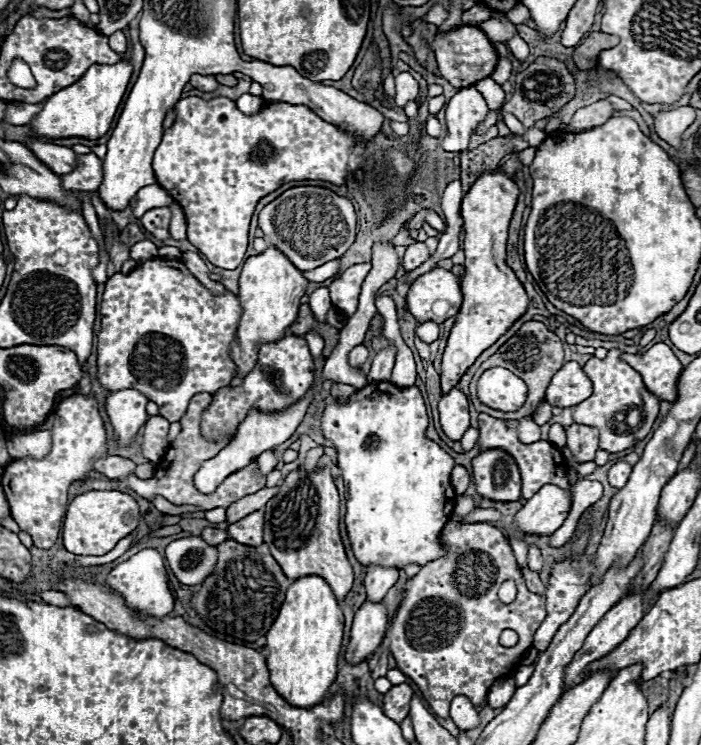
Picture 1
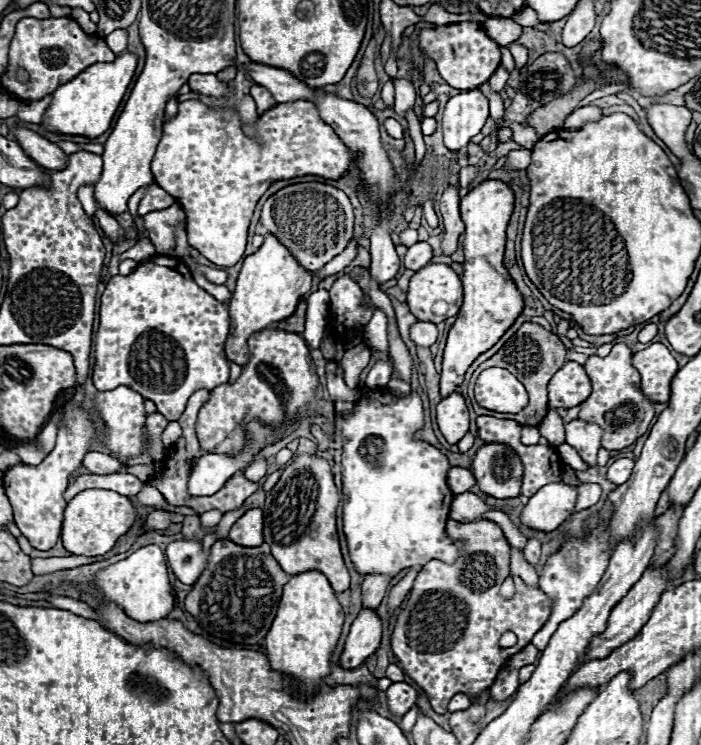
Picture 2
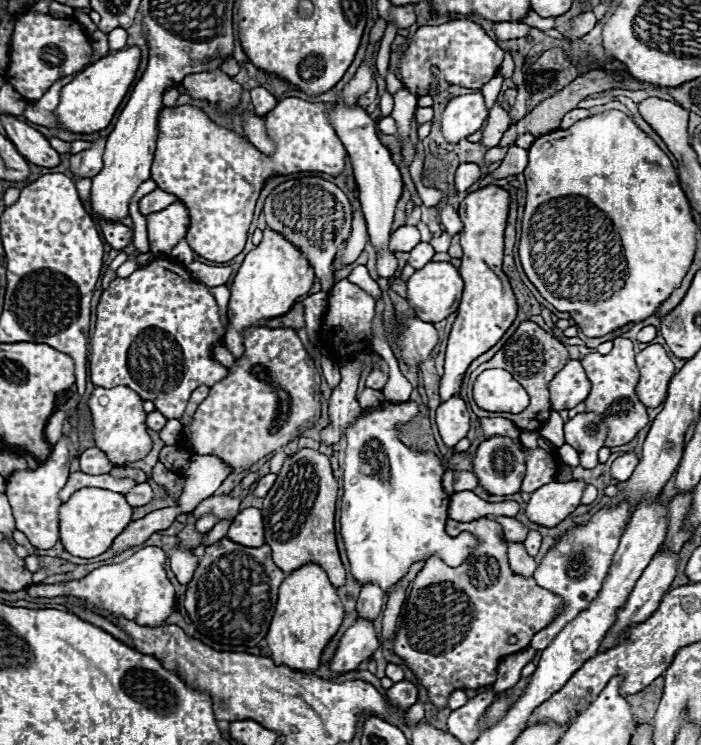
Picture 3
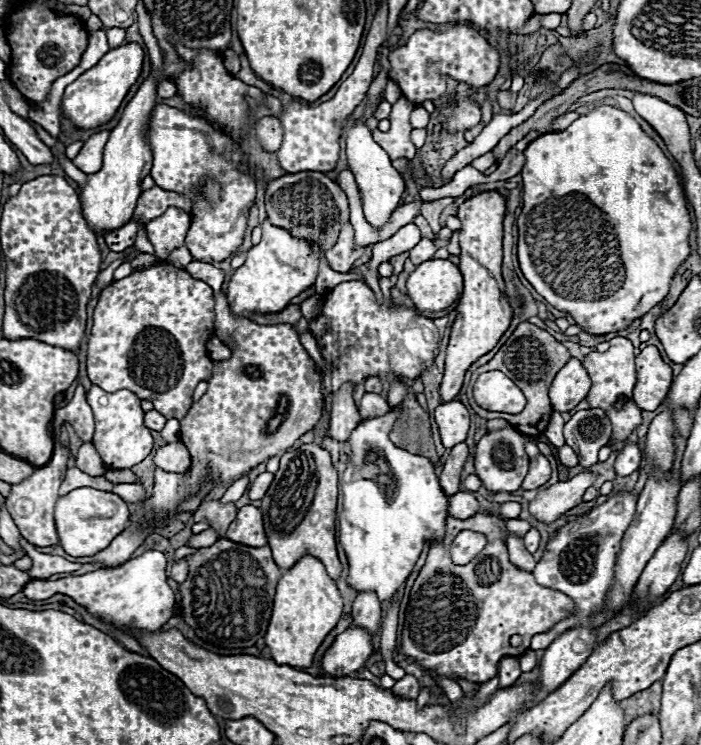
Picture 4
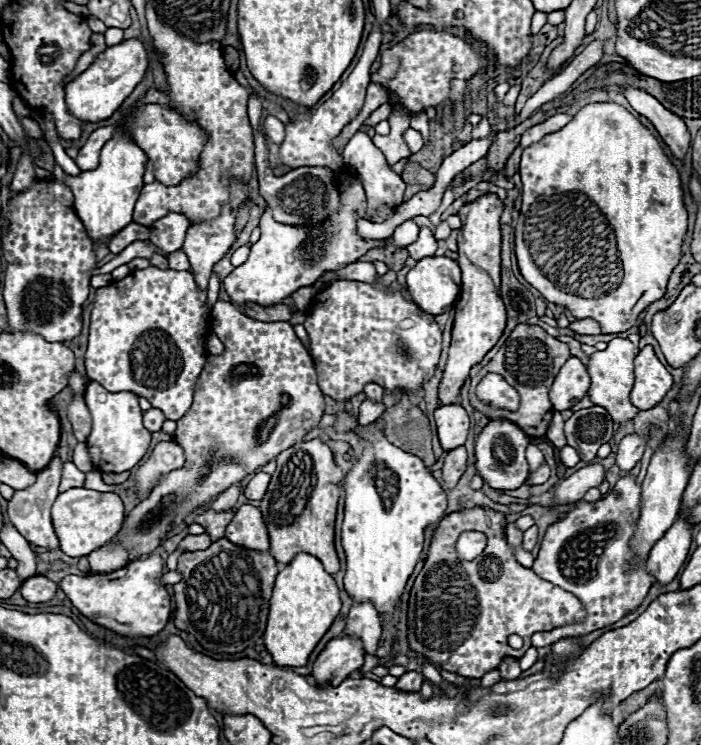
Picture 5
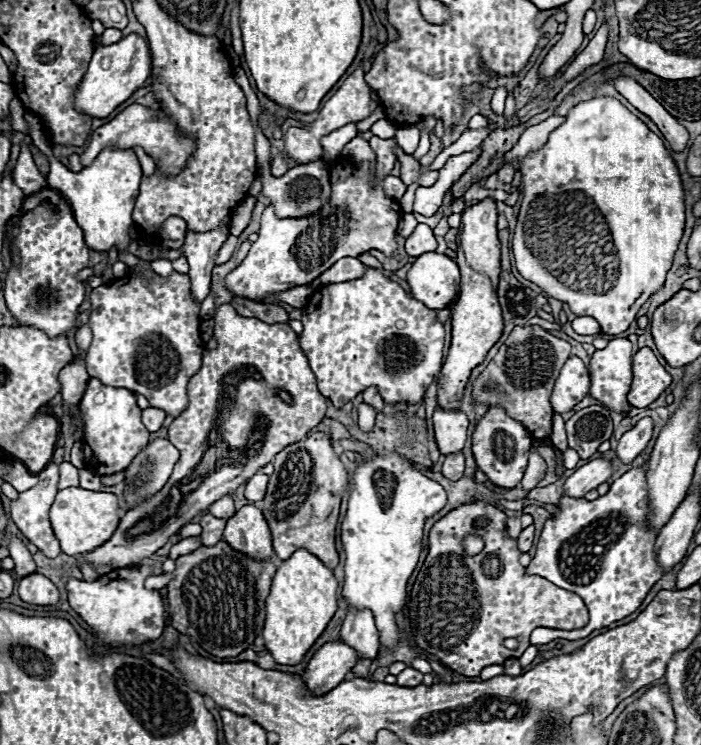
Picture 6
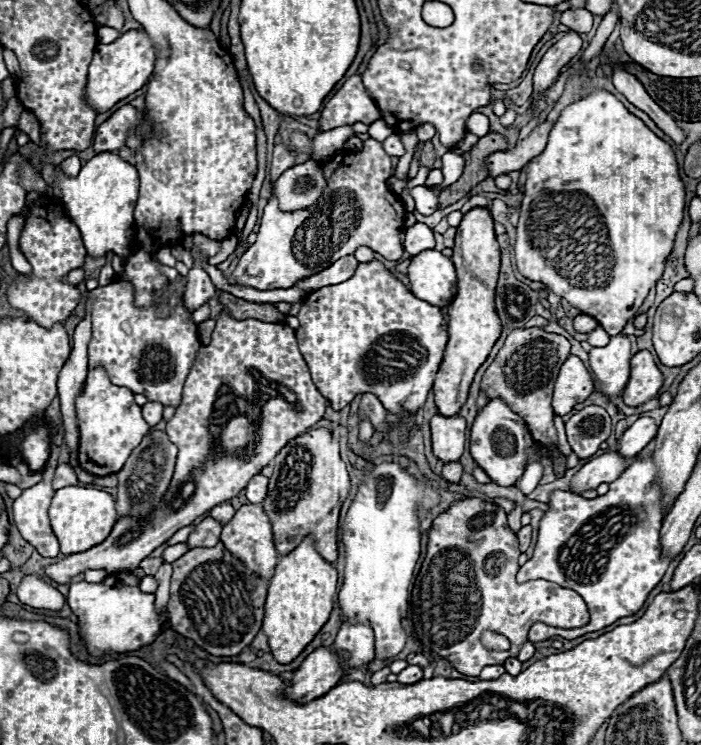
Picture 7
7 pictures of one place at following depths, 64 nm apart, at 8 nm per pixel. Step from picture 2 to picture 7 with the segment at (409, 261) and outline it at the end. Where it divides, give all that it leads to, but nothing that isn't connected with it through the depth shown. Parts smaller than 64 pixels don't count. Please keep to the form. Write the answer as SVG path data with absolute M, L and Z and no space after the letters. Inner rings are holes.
M416 222L414 226L406 228L406 238L404 238L404 250L408 254L418 254L422 252L422 248L434 248L434 236L432 236L432 228L428 228L422 222Z

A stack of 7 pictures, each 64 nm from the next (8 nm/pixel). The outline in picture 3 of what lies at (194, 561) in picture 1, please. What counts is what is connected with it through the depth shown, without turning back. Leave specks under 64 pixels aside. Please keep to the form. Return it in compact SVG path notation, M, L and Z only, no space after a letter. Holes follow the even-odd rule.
M174 548L168 562L180 584L188 584L190 576L194 576L194 568L198 566L198 558L190 552L190 548Z

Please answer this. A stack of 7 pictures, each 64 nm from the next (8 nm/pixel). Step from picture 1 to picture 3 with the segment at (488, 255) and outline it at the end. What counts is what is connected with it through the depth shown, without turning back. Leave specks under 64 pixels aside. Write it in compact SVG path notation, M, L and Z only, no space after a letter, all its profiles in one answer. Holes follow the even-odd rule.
M498 186L480 188L464 198L460 204L460 220L464 222L464 230L460 232L460 246L464 248L460 274L464 278L464 294L458 306L458 318L452 326L448 346L446 346L446 362L444 374L440 382L440 396L448 400L460 392L462 378L480 354L488 352L510 328L516 318L516 300L508 278L502 274L502 252L504 252L504 226L508 218L510 194ZM470 256L470 258L468 258ZM490 264L494 268L490 268ZM504 276L504 282L502 278Z

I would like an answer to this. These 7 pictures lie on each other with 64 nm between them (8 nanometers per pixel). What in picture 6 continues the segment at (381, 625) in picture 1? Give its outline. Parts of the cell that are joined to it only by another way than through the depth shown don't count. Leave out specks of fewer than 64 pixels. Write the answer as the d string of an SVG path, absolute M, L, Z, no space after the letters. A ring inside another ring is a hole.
M330 642L310 658L308 666L298 678L304 682L304 688L310 696L322 696L330 692L330 688L336 688L358 660L360 658L350 646L342 642Z

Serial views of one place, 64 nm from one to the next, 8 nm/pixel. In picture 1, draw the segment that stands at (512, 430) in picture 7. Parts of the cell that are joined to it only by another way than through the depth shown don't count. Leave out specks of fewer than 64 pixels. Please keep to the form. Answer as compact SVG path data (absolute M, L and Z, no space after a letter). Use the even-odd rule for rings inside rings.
M482 450L472 460L472 476L478 494L484 498L496 502L520 500L520 470L506 450Z

